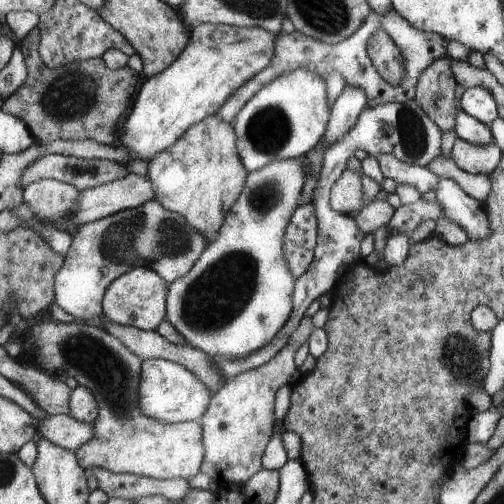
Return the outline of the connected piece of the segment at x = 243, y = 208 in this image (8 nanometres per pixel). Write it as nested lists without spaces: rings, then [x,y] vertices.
[[[308,158],[273,161],[247,177],[242,195],[230,209],[219,236],[208,244],[195,267],[170,284],[167,292],[167,320],[189,345],[214,357],[246,359],[267,346],[294,314],[296,278],[284,256],[284,238],[308,176]]]

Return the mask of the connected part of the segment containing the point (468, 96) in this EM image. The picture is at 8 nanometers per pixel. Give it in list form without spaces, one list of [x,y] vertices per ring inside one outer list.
[[[480,86],[466,90],[460,100],[460,106],[469,116],[486,125],[499,116],[492,92]]]

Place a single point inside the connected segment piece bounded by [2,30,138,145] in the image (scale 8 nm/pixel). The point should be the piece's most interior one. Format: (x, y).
(81, 100)

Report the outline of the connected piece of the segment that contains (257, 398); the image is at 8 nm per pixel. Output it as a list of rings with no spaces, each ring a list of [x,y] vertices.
[[[311,317],[302,318],[287,344],[271,360],[239,373],[212,395],[210,406],[200,420],[205,446],[201,472],[212,477],[221,487],[244,485],[262,470],[262,456],[276,426],[276,393],[290,382],[290,378],[298,370],[295,353],[303,343],[308,342],[313,330]]]

